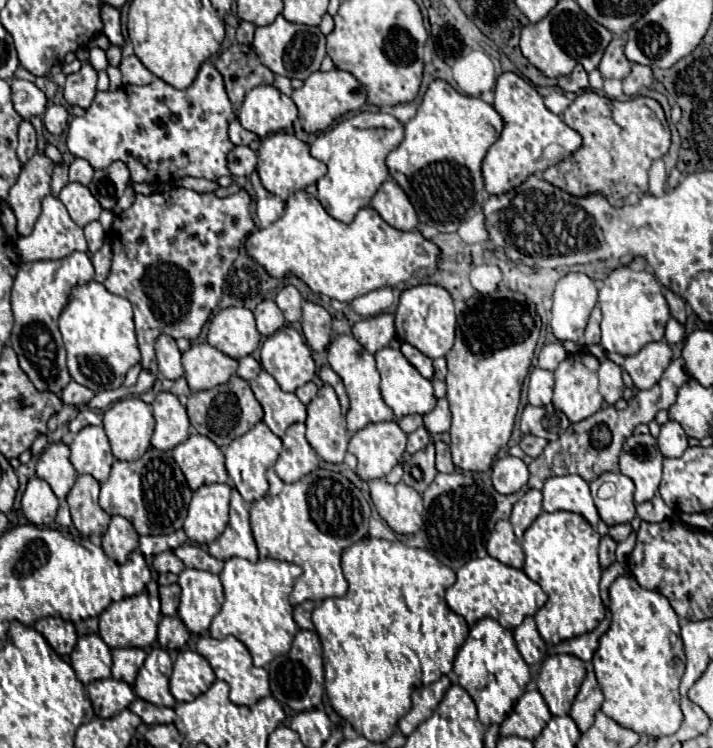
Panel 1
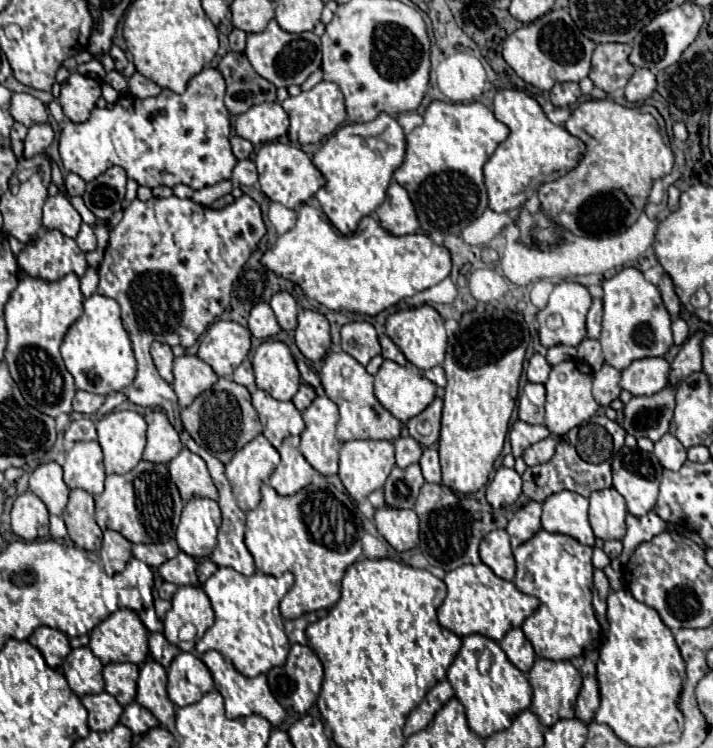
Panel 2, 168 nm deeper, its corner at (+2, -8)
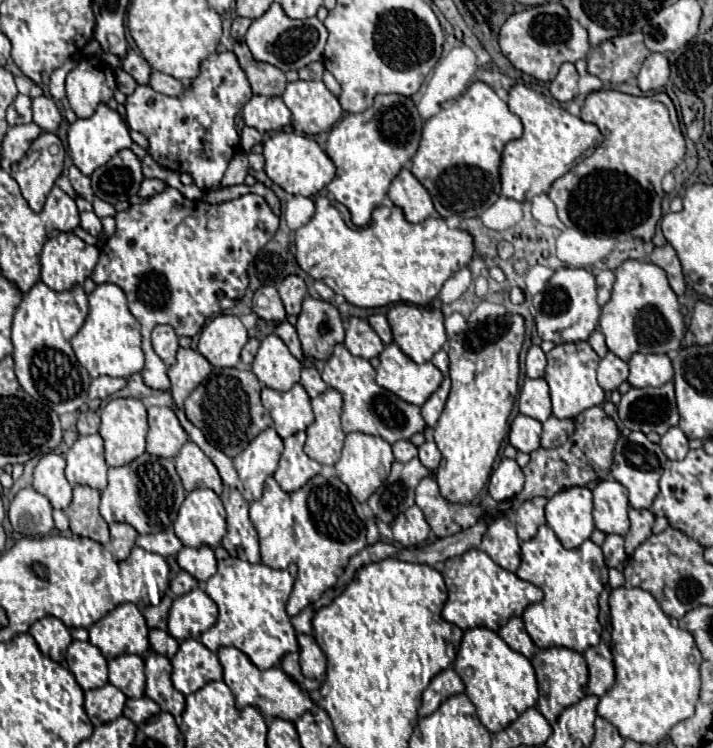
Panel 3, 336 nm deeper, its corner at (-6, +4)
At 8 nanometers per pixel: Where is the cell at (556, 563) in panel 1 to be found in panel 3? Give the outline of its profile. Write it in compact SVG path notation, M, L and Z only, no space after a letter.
M541 526L535 538L521 544L521 566L515 574L541 588L545 594L539 604L527 606L521 616L535 646L561 646L583 654L585 648L599 644L601 626L597 622L597 598L607 584L607 566L597 544L585 540L581 546L567 550L549 526Z

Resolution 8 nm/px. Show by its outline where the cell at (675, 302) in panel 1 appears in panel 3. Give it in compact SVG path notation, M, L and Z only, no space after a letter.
M665 244L665 246L655 248L651 252L651 262L667 272L669 286L673 288L673 292L677 296L681 296L685 292L685 280L683 280L683 272L681 272L681 262L679 262L677 252L673 250L673 246Z

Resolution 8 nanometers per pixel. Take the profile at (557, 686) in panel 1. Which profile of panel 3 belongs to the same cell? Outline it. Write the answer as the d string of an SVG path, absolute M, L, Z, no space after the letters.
M545 648L545 650L537 650L537 654L531 658L531 664L535 668L537 674L537 682L539 682L539 702L537 708L539 712L551 722L555 724L557 716L571 704L577 704L587 692L587 664L583 660L583 656L575 650L569 648Z

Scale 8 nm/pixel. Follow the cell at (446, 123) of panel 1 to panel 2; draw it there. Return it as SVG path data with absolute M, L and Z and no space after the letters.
M433 100L423 114L423 124L407 134L407 152L393 178L407 190L421 230L427 234L459 234L487 208L483 184L483 164L495 148L509 136L509 128L499 122L481 102L455 104Z

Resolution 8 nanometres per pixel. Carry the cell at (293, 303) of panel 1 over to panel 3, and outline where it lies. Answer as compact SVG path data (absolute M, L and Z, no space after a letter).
M287 276L281 284L279 284L279 296L285 304L287 314L297 316L301 312L301 302L307 296L307 286L303 282L303 278L299 276Z

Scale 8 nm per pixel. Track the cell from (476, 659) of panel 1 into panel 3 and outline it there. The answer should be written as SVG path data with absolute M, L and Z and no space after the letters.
M473 628L463 634L461 648L455 658L455 672L465 684L465 694L477 708L481 724L489 732L505 730L521 712L537 704L539 690L531 662L519 652L511 650L497 632L487 628Z

